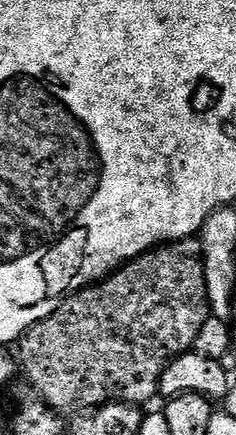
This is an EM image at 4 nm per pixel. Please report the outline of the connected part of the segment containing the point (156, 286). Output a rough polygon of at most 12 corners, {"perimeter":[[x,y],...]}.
{"perimeter":[[199,237],[71,294],[18,340],[68,416],[157,397],[210,316]]}

